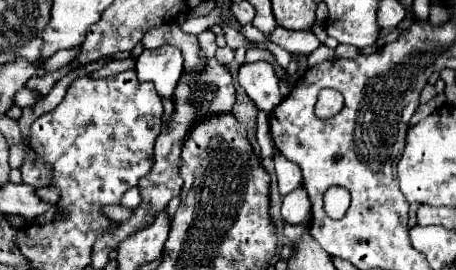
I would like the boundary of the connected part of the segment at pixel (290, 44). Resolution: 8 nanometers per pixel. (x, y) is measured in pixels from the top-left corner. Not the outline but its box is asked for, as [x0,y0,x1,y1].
[272,27,322,55]

